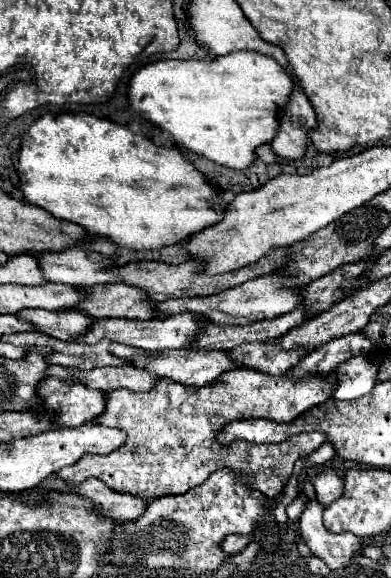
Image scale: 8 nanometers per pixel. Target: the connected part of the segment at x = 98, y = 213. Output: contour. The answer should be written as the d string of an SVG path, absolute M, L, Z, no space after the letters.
M59 113L39 117L21 139L19 189L27 203L49 211L57 219L81 225L91 235L105 235L129 249L159 249L173 245L221 221L225 203L207 179L175 149L159 147L141 133L133 133L93 115Z

